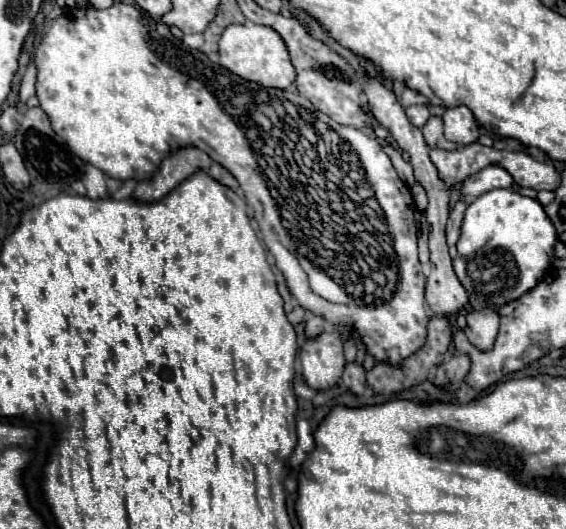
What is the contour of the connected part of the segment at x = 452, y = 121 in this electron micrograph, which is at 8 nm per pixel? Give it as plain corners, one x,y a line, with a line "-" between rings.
465,105
449,107
443,113
443,125
445,125
445,137
453,143
473,143
479,137
479,125
473,117
473,113

